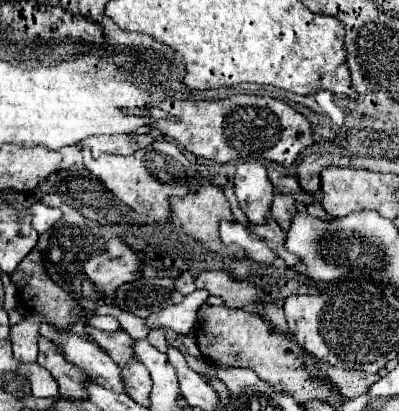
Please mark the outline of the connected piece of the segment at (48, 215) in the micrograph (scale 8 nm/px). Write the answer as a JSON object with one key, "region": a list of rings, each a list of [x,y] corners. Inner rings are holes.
{"region":[[[35,203],[27,211],[33,215],[33,227],[35,227],[37,233],[43,233],[43,231],[51,229],[51,225],[61,217],[61,211],[59,209],[47,207],[43,203]]]}

